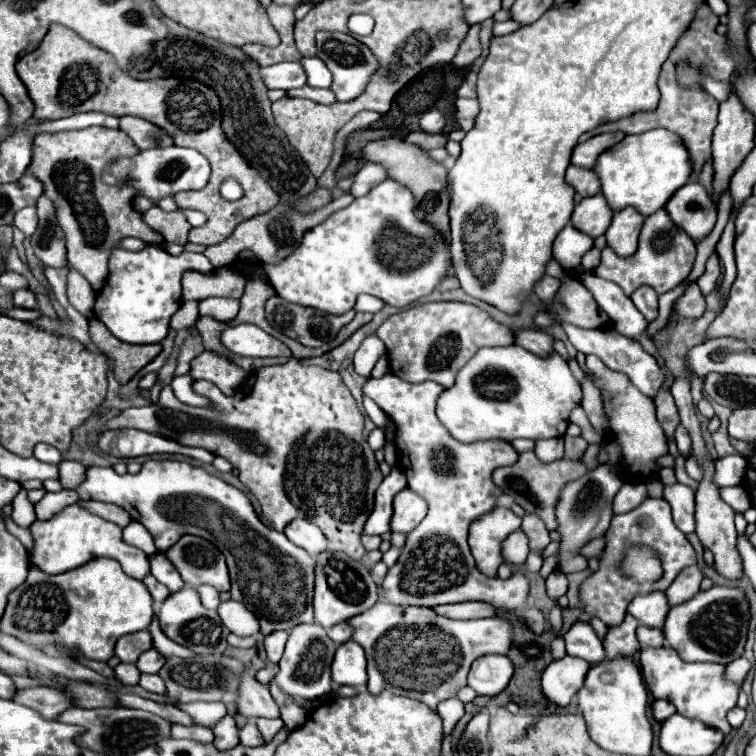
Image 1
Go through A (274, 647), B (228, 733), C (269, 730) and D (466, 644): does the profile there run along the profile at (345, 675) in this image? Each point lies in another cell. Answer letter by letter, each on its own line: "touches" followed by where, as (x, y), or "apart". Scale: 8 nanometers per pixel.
A: apart
B: apart
C: apart
D: touches (366, 659)

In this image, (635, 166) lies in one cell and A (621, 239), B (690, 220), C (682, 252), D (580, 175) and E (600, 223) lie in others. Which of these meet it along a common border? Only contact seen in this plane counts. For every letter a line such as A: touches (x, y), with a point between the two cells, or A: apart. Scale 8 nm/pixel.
A: touches (635, 208)
B: touches (675, 192)
C: touches (655, 212)
D: touches (599, 179)
E: touches (607, 202)

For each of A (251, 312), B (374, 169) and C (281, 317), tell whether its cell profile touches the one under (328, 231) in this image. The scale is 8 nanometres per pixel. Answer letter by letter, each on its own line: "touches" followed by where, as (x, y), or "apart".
A: touches (271, 286)
B: touches (371, 189)
C: touches (311, 306)

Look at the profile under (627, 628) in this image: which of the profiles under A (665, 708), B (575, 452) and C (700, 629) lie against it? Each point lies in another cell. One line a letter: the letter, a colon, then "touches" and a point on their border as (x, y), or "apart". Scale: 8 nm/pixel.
A: apart
B: apart
C: apart

